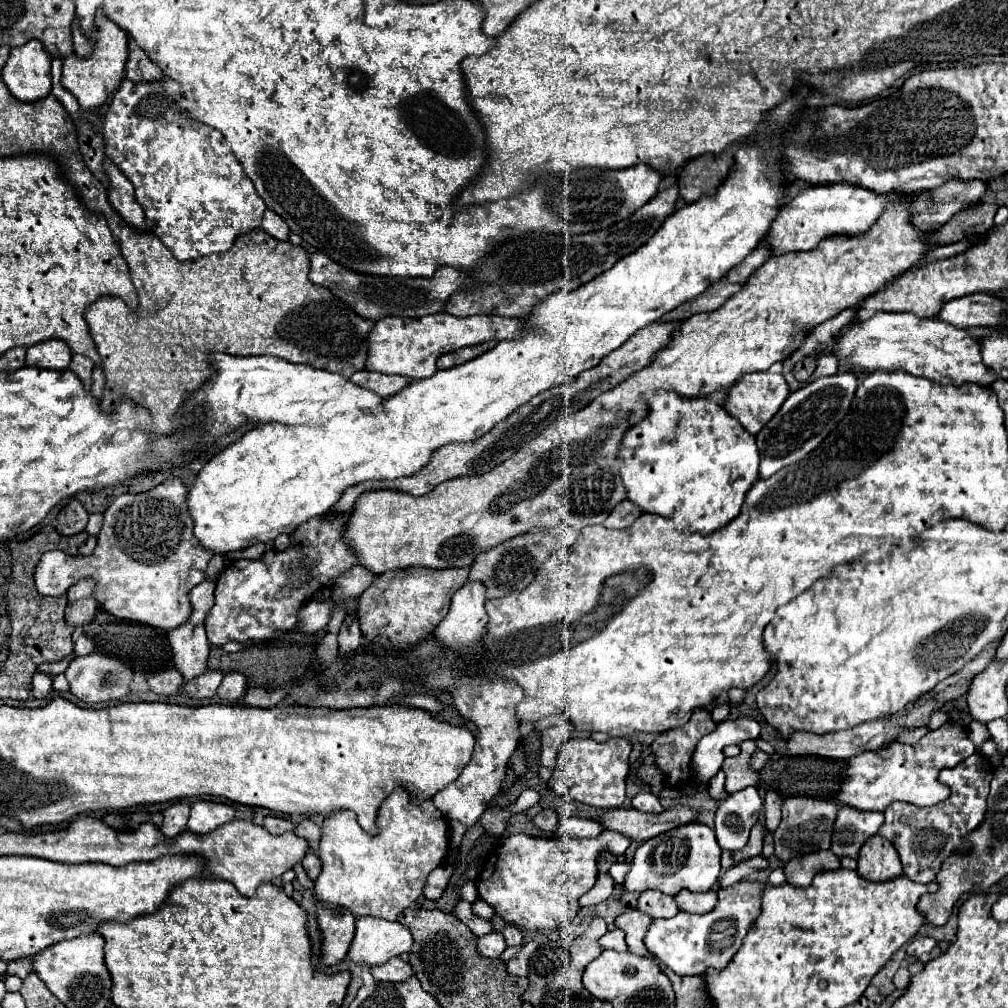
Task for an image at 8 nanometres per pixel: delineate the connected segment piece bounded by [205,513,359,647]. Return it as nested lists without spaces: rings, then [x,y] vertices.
[[[335,513],[335,515],[321,515],[313,517],[311,521],[301,524],[291,535],[291,544],[285,551],[265,551],[261,559],[249,561],[239,559],[225,567],[217,579],[215,589],[215,605],[207,613],[207,637],[211,645],[225,645],[229,641],[239,641],[243,645],[249,643],[271,643],[277,631],[291,631],[299,623],[299,609],[323,587],[329,587],[331,581],[349,571],[351,567],[359,565],[355,551],[343,541],[343,529],[349,521],[349,513]]]

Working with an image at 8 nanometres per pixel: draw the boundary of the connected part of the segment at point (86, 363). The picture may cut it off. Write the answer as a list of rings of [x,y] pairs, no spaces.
[[[73,355],[69,369],[77,373],[77,377],[83,381],[85,389],[91,389],[91,383],[93,383],[93,377],[91,377],[91,373],[93,373],[93,361],[91,359],[87,359],[83,355]]]

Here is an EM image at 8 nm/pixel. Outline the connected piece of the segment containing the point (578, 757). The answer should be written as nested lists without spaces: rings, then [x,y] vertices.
[[[569,737],[557,757],[557,767],[553,769],[553,777],[548,782],[549,787],[565,800],[591,805],[595,809],[617,809],[625,801],[625,779],[627,779],[627,761],[629,761],[629,742],[627,739],[607,739],[605,743],[597,743],[591,737]]]

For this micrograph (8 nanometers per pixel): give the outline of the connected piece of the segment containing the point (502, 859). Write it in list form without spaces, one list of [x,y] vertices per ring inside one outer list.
[[[605,831],[593,839],[511,833],[503,839],[493,857],[485,861],[483,871],[475,881],[479,899],[489,903],[505,923],[515,923],[529,931],[569,925],[581,909],[581,895],[585,895],[597,881],[597,855],[603,849],[613,855],[623,855],[629,845],[631,839],[617,831]]]

